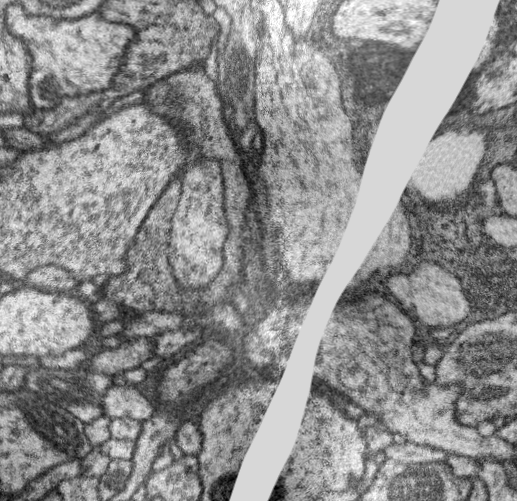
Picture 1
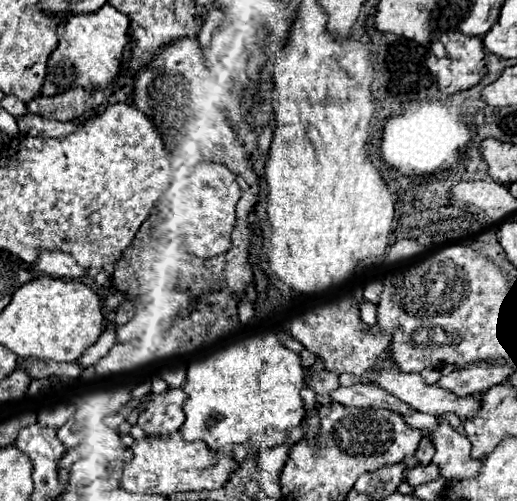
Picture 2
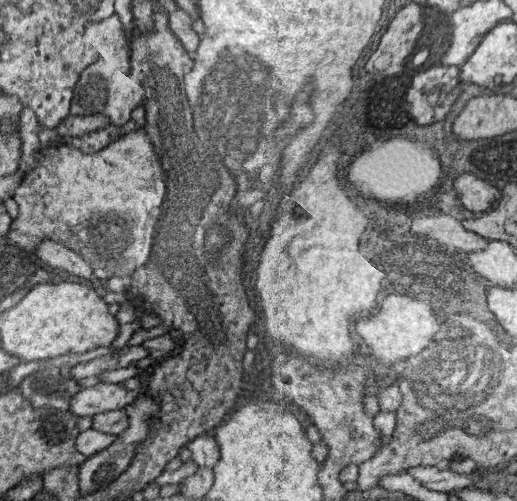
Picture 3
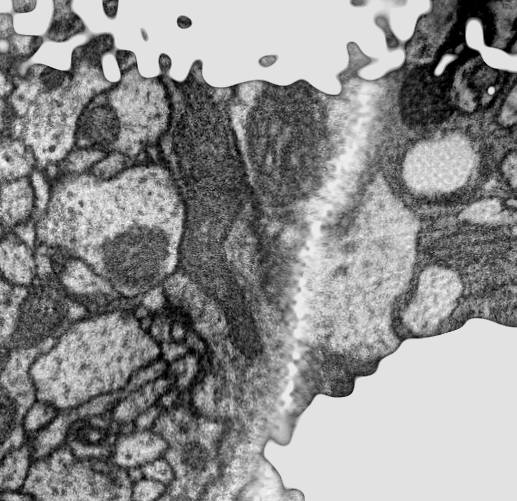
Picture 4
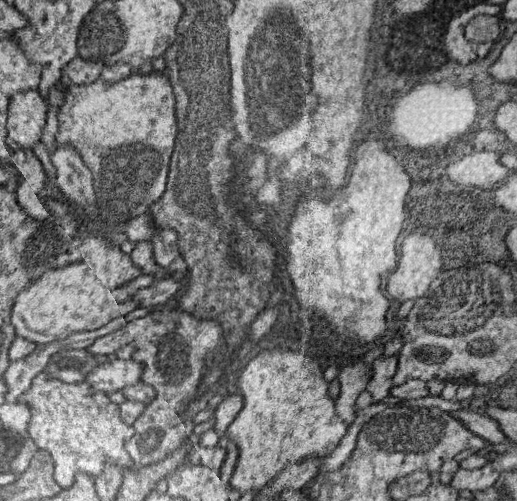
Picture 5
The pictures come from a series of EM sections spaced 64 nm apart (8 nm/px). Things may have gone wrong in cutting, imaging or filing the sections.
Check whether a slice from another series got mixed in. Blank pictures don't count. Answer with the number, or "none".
none

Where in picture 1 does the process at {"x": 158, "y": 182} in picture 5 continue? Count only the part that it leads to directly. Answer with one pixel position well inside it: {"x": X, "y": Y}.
{"x": 90, "y": 202}

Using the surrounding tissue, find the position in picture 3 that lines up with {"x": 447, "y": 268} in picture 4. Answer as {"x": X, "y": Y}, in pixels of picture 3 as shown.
{"x": 417, "y": 306}

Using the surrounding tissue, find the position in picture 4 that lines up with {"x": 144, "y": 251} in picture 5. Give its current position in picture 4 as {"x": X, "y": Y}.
{"x": 160, "y": 324}

